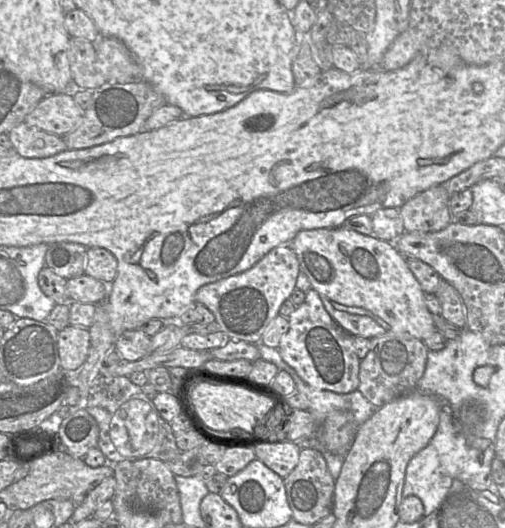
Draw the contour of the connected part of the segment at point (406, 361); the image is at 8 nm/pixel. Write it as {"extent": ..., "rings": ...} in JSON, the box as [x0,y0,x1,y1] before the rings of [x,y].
{"extent":[357,334,429,408],"rings":[[[386,334],[370,339],[370,350],[360,361],[357,390],[376,408],[417,391],[425,372],[429,351],[422,340],[409,334]]]}

